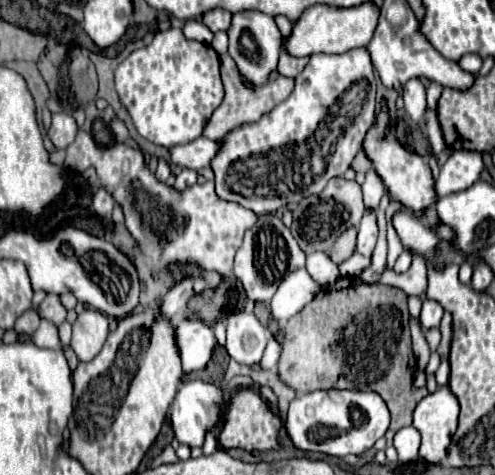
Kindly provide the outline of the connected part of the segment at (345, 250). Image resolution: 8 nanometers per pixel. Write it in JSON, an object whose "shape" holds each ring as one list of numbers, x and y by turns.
{"shape":[[354,227,344,231,340,235,340,239,336,239,336,243,334,243,332,251,330,251,330,259,334,263,342,263,344,259,348,259,356,251,356,237,358,237,358,231]]}

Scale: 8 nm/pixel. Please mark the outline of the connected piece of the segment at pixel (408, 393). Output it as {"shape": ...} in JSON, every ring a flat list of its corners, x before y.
{"shape":[[340,277,334,285,322,287,320,293,298,315,294,315,284,327,282,357,278,373,298,393,310,393,318,389,348,389,348,391,376,391,388,405,392,421,388,437,412,423,412,413,418,401,426,393,412,393,412,381,416,373,416,359,410,343,408,329,408,305,406,293,390,285,366,285,360,279]]}

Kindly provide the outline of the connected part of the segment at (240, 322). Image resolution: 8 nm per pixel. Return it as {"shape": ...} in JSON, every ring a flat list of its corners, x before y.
{"shape":[[250,309,236,311,228,317,226,351,244,365,256,365,262,359,270,331,264,327]]}

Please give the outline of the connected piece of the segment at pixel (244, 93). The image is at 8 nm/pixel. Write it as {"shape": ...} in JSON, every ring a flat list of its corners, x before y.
{"shape":[[222,55,220,57,222,65,220,65,220,73,222,73,222,83,224,83,224,89,226,89,226,97,224,101,220,103,220,107,212,113,212,117,208,119,206,127,204,127,204,137,208,139,220,139,224,137,230,129,242,125,242,123,250,123,250,121,256,121,260,119,264,113,268,113,272,107,276,107,278,103,282,103,290,93,292,93,292,87,294,87,294,81,292,79,284,79,284,77,278,77,276,81,272,83,266,83,266,85,260,85,258,89,248,89,244,87,244,83,240,81,240,73,238,73,238,67,234,63,234,59,230,55]]}

